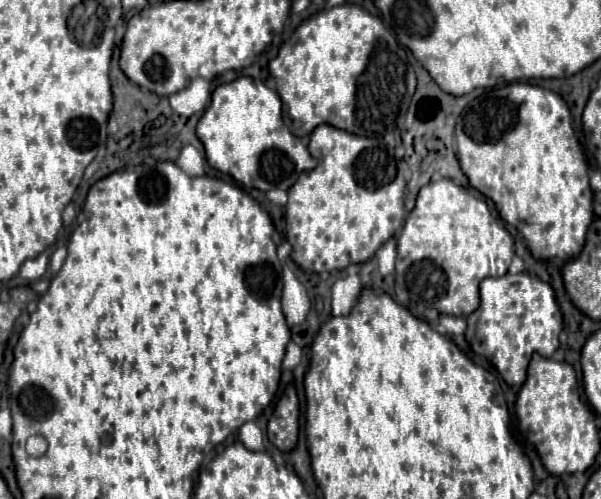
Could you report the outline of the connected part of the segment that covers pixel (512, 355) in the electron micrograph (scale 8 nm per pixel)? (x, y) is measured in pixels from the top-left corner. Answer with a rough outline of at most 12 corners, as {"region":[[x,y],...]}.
{"region":[[527,272],[485,278],[465,338],[511,386],[563,316]]}

